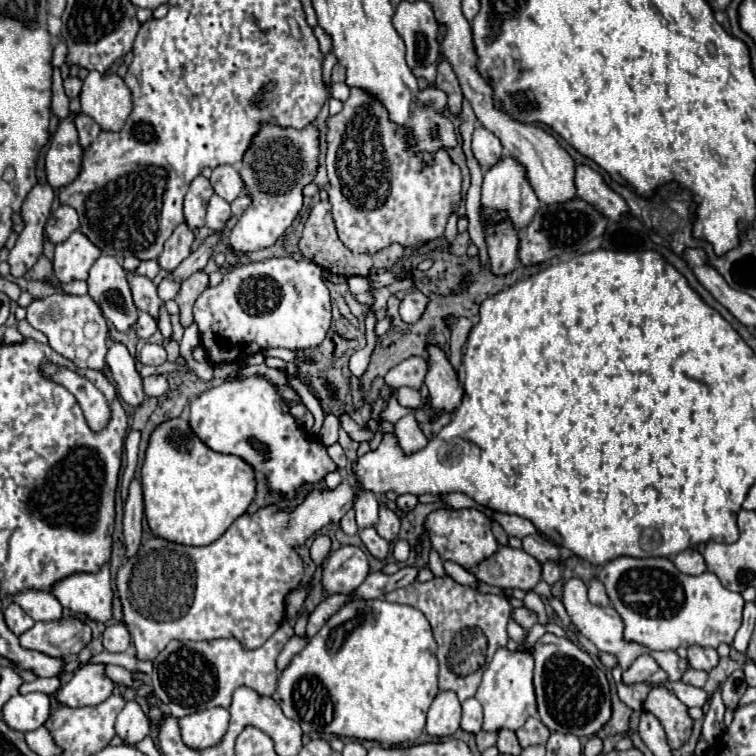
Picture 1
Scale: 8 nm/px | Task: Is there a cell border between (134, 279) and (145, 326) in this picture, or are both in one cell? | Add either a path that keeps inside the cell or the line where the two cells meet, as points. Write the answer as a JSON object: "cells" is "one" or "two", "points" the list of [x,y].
{"cells":"two","points":[[140,311],[148,312],[149,314],[151,314],[151,316],[154,316],[156,319],[158,319]]}

